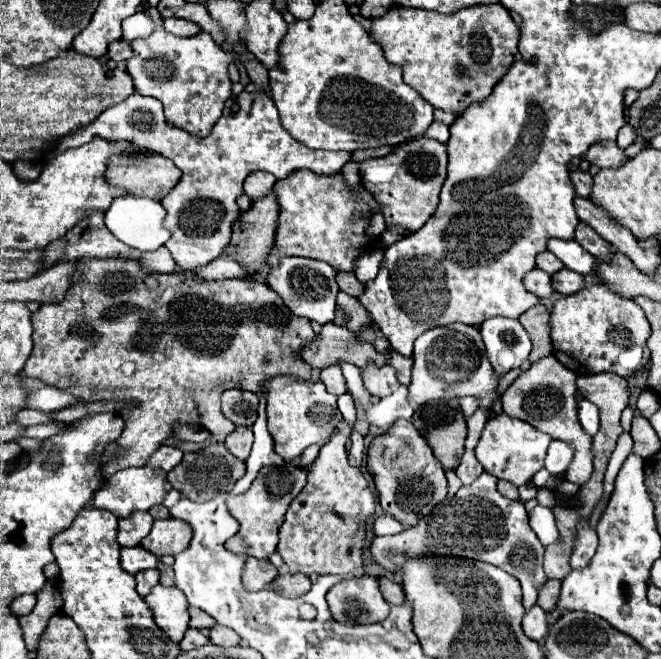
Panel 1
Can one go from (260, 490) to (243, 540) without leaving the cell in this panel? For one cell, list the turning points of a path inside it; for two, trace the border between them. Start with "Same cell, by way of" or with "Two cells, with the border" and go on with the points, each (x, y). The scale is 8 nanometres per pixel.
Same cell, by way of (249, 514)

